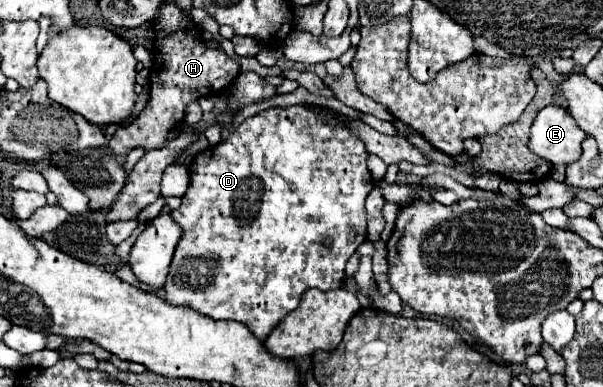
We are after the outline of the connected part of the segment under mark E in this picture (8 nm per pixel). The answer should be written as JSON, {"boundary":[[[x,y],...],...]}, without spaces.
{"boundary":[[[547,105],[535,117],[531,127],[529,149],[549,161],[553,167],[575,163],[581,157],[581,143],[585,131],[577,127],[569,111],[559,105]]]}

